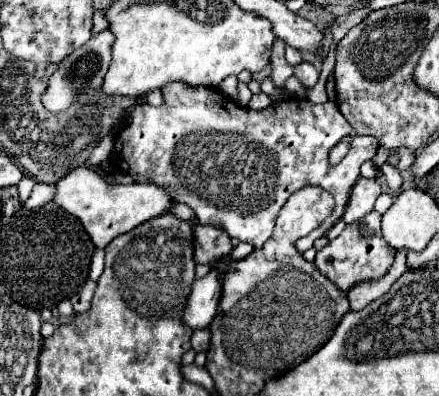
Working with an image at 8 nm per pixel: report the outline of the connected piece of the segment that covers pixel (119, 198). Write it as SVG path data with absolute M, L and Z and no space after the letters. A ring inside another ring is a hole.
M78 167L70 171L64 179L60 179L54 203L58 203L70 215L76 215L82 221L84 229L88 231L92 243L104 249L114 237L124 235L146 221L170 213L174 199L168 195L168 191L152 183L110 185L90 167Z

